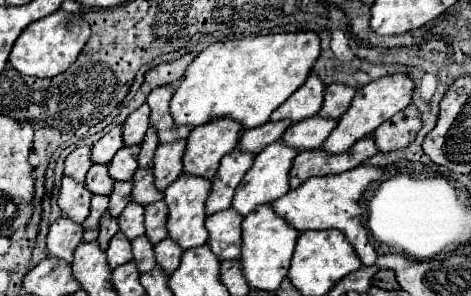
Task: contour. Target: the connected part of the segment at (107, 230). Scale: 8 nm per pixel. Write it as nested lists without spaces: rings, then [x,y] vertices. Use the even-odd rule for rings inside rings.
[[[106,211],[106,213],[102,215],[102,221],[100,221],[100,235],[98,235],[100,247],[106,249],[108,243],[110,243],[110,239],[112,239],[118,231],[120,231],[120,229],[118,229],[118,219],[116,219],[116,217],[110,217],[110,213]]]

